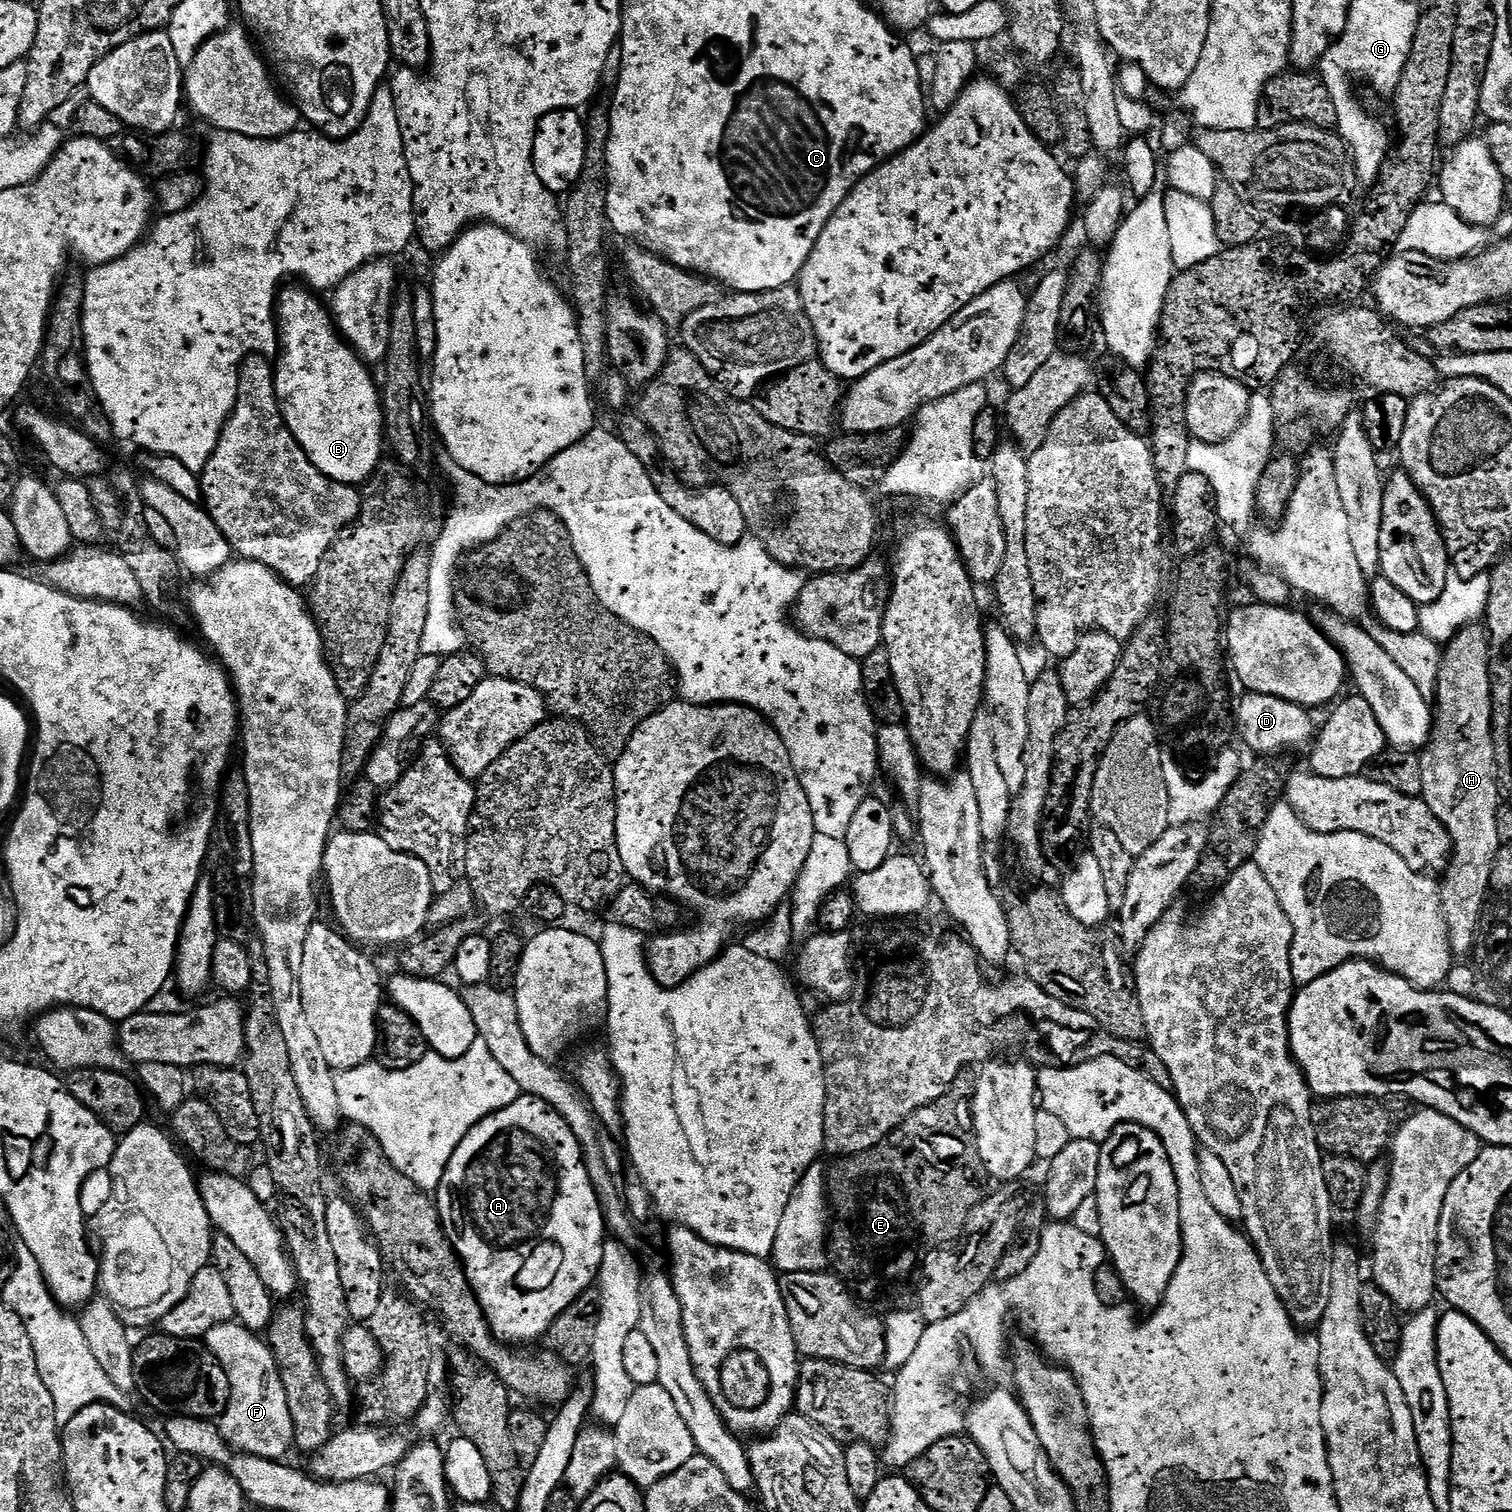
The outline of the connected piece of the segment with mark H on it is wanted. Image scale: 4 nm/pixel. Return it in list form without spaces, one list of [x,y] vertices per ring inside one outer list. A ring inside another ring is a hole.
[[[1479,623],[1468,624],[1443,645],[1440,667],[1436,669],[1435,696],[1431,735],[1419,753],[1422,774],[1420,796],[1424,805],[1448,831],[1448,837],[1452,840],[1450,859],[1443,873],[1444,881],[1441,879],[1438,884],[1440,909],[1444,915],[1444,924],[1448,928],[1449,947],[1457,957],[1467,957],[1475,942],[1475,930],[1481,912],[1486,907],[1484,895],[1490,892],[1488,878],[1491,863],[1494,862],[1495,854],[1502,845],[1496,825],[1496,810],[1502,801],[1496,785],[1496,767],[1492,749],[1492,683],[1488,673],[1488,637]]]

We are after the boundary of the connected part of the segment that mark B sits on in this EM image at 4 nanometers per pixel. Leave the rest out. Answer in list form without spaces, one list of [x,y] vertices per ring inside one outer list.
[[[299,286],[300,288],[279,289],[276,298],[276,326],[278,329],[278,355],[274,360],[274,379],[276,382],[276,398],[280,401],[280,413],[284,416],[286,426],[290,430],[290,434],[294,434],[294,438],[298,442],[298,446],[302,446],[302,450],[310,458],[310,462],[315,468],[326,478],[330,478],[339,484],[351,484],[353,486],[363,485],[372,479],[376,474],[376,469],[382,463],[380,455],[386,452],[386,437],[384,435],[384,408],[380,405],[380,389],[377,381],[372,381],[373,369],[365,364],[362,357],[348,345],[347,340],[336,330],[336,325],[332,319],[331,311],[326,307],[319,295],[313,289],[307,286]]]

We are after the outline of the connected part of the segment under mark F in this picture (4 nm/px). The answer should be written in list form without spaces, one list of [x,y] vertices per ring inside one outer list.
[[[229,1322],[214,1326],[202,1338],[203,1343],[218,1358],[226,1378],[230,1378],[230,1402],[223,1416],[219,1417],[220,1433],[224,1441],[235,1451],[245,1452],[258,1458],[280,1460],[294,1448],[294,1422],[290,1418],[290,1406],[286,1403],[286,1386],[282,1386],[280,1371],[271,1348],[257,1333],[251,1332],[239,1322]]]

